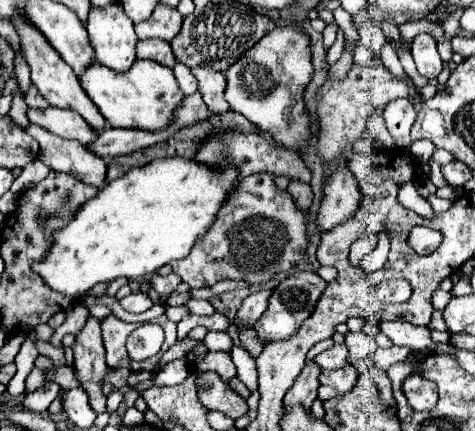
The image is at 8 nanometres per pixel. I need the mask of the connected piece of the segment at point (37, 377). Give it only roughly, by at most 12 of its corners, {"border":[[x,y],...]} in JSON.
{"border":[[34,368],[26,378],[26,392],[36,392],[46,382],[44,370]]}

